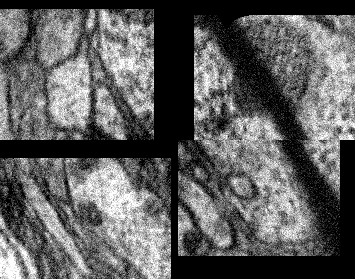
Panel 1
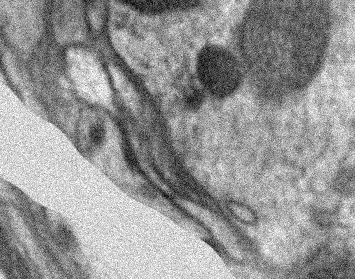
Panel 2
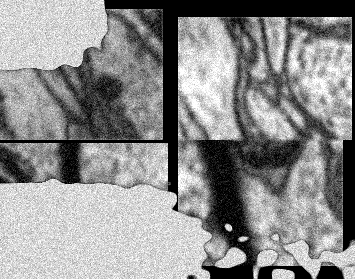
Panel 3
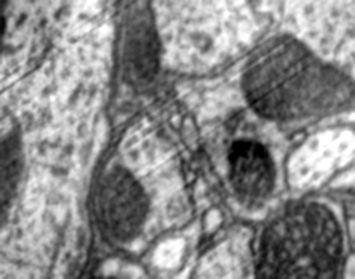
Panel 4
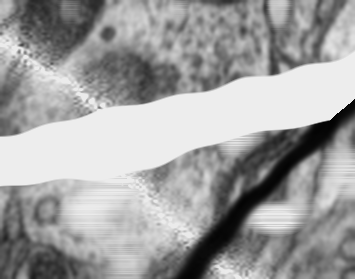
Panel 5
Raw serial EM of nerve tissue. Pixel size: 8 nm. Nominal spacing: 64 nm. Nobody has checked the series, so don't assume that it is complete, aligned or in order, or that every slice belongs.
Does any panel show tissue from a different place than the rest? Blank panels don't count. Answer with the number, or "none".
4

